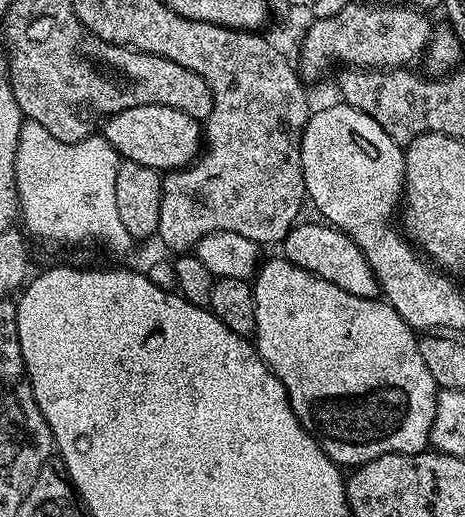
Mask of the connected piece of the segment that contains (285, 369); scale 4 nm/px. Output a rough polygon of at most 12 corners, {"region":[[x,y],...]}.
{"region":[[265,259],[256,351],[341,466],[429,447],[417,333]]}

